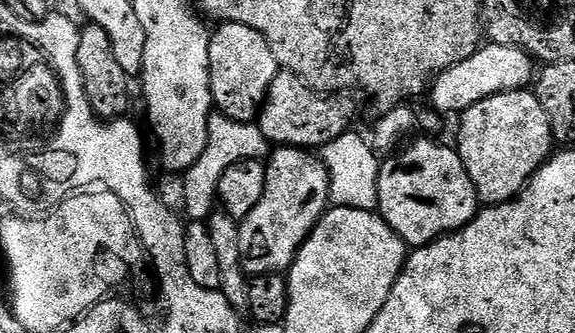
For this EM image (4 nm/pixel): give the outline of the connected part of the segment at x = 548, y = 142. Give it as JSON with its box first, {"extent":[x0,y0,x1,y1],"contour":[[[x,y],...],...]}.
{"extent":[457,89,557,206],"contour":[[[530,89],[494,94],[461,115],[457,149],[479,193],[480,203],[497,206],[516,198],[545,165],[557,139],[538,93]]]}

